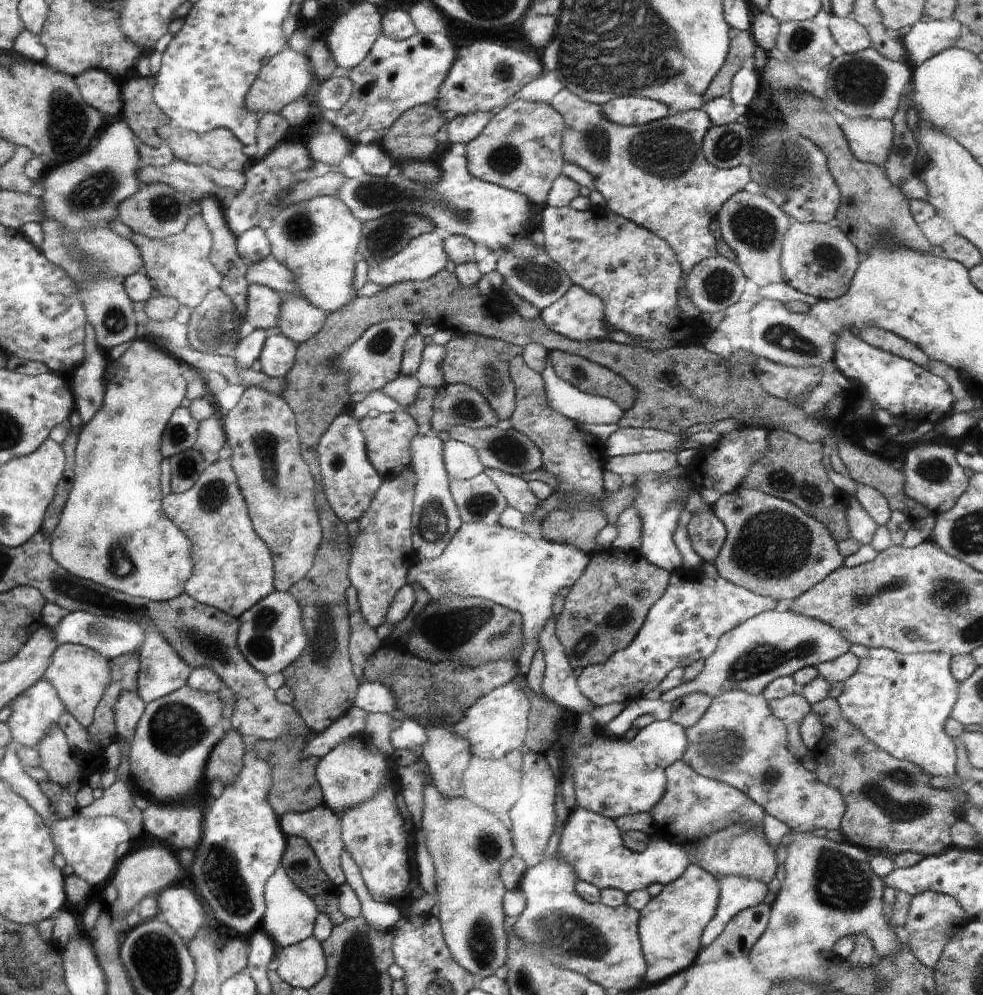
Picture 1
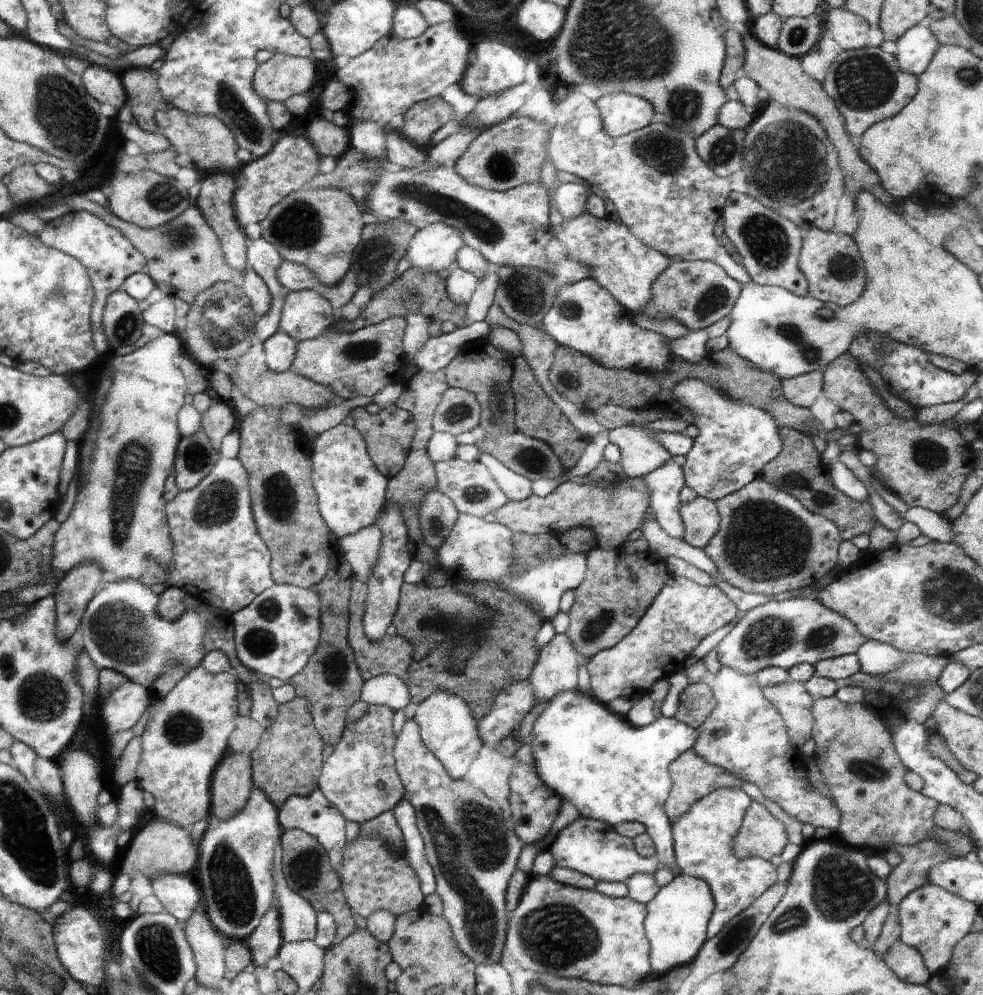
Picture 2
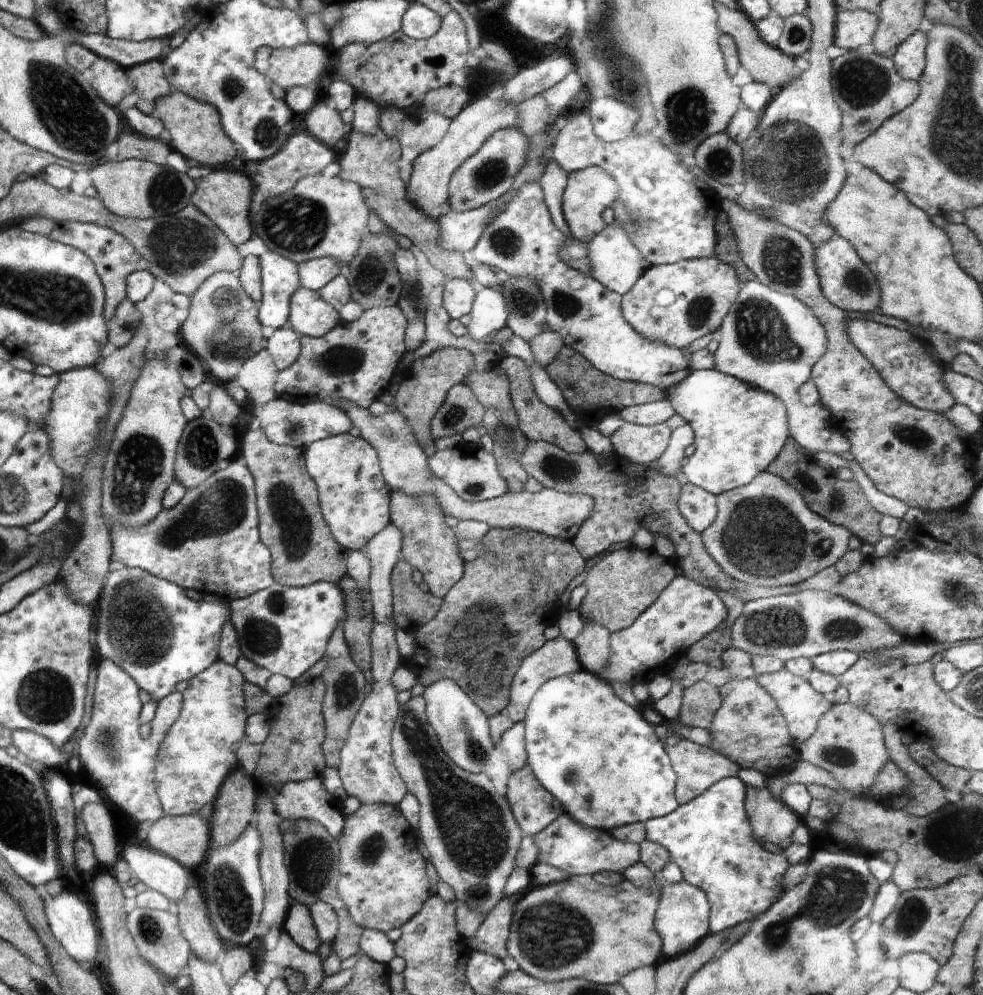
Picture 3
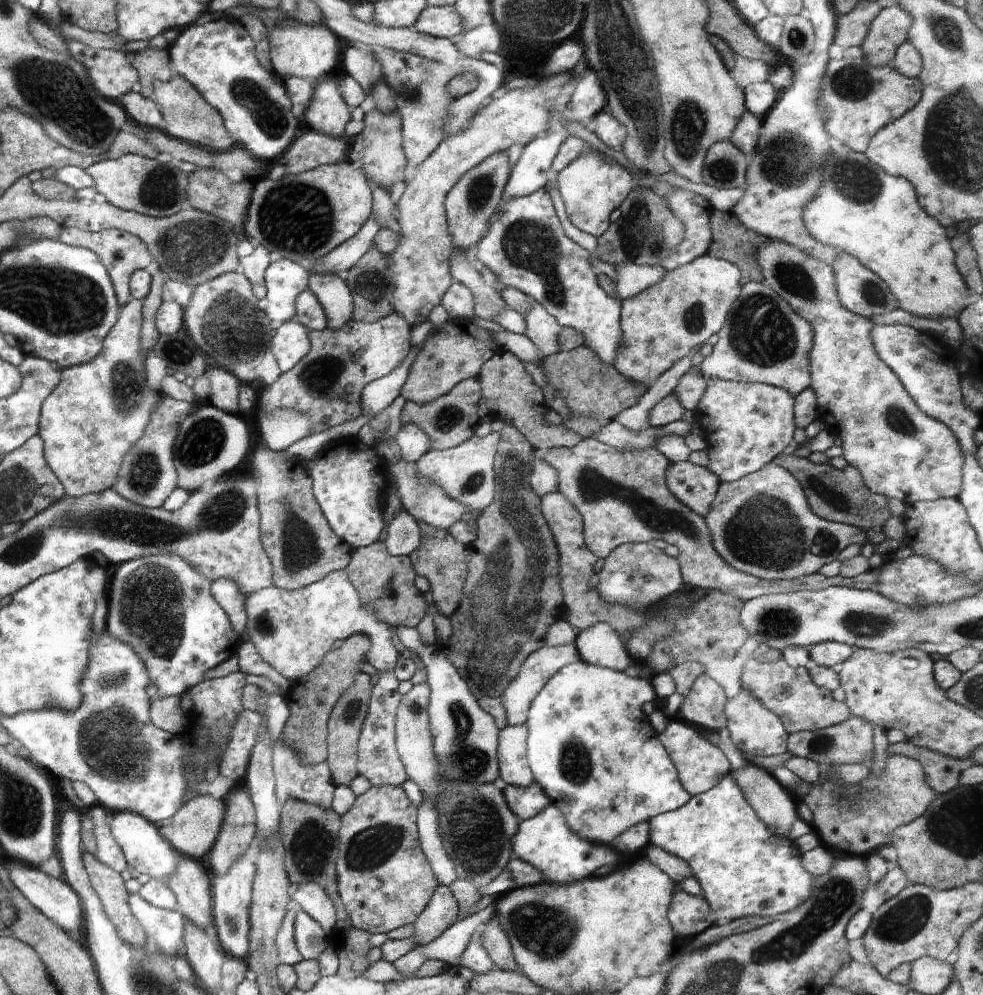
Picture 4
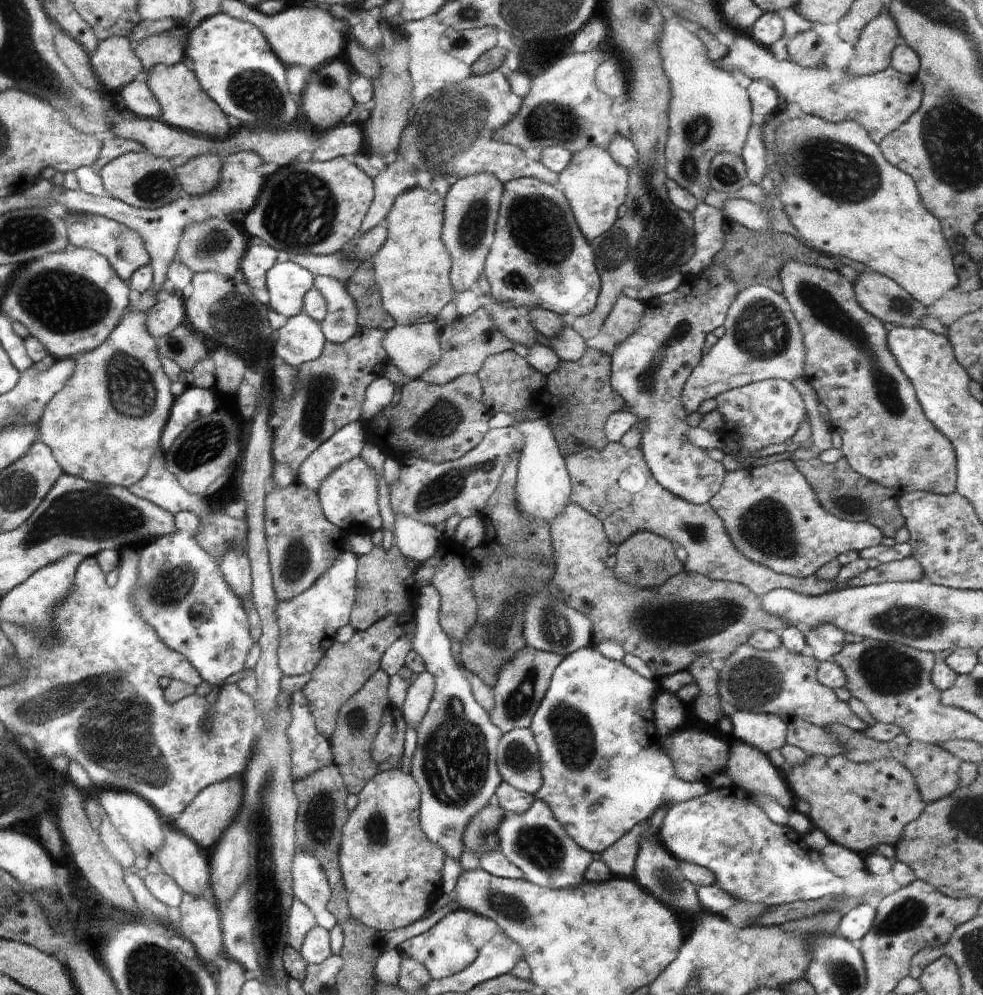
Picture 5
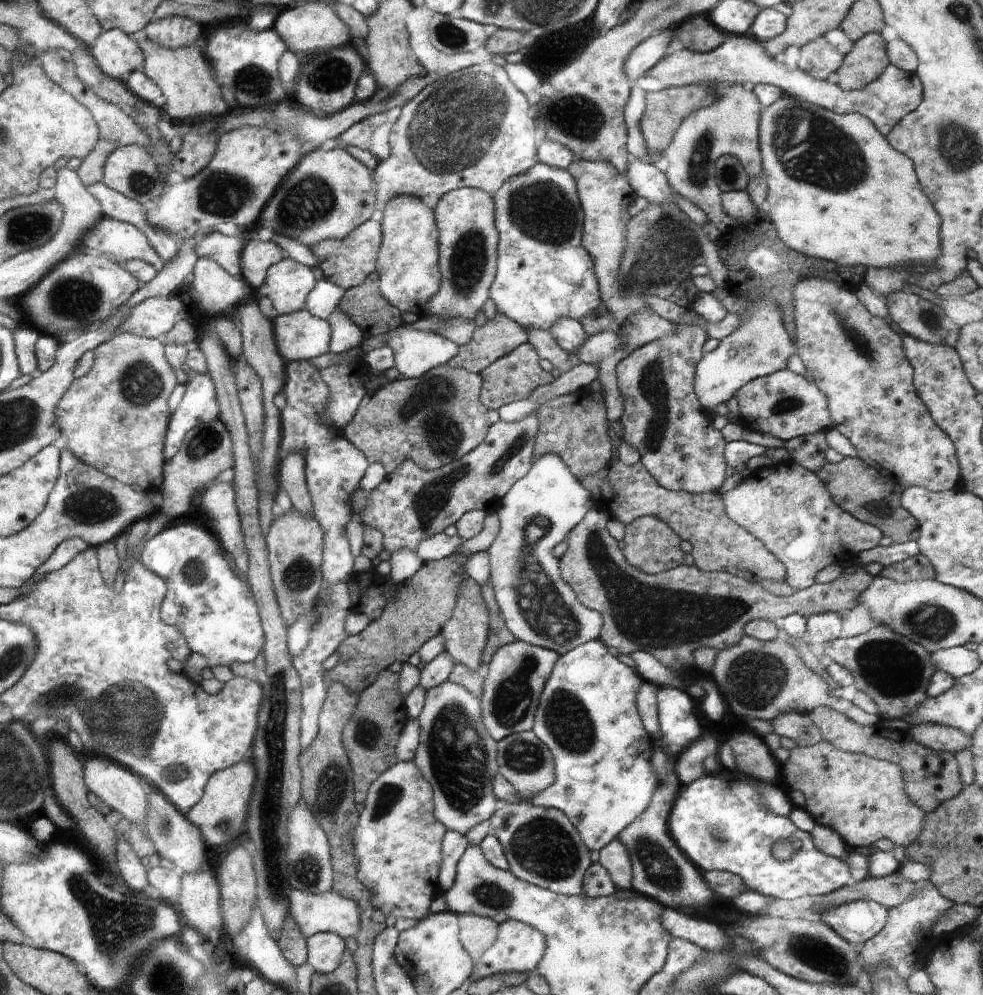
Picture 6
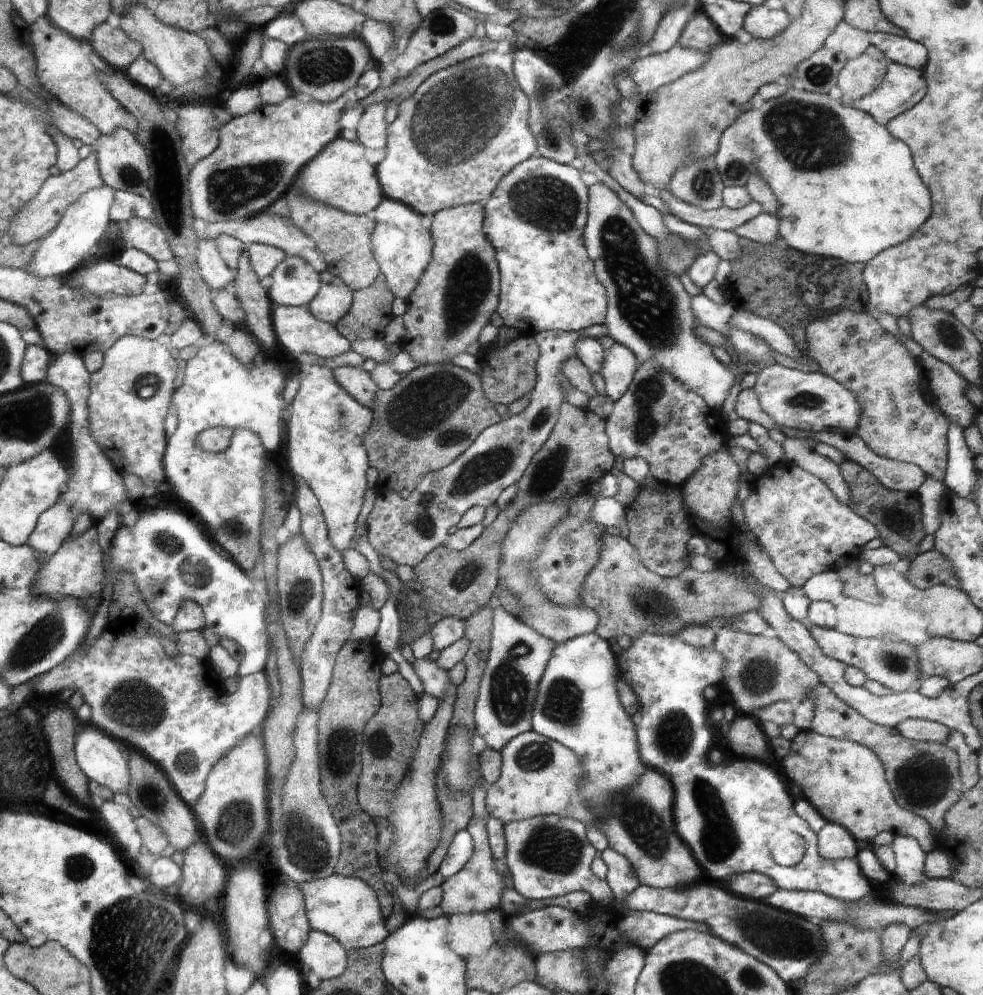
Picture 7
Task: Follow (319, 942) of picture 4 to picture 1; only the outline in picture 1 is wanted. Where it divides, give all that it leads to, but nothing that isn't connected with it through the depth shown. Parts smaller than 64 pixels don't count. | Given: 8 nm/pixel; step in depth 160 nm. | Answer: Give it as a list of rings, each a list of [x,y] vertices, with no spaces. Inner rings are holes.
[[[283,867],[268,880],[266,886],[267,912],[264,912],[262,927],[279,948],[288,947],[314,936],[315,924],[319,917],[319,908],[310,896],[296,886]]]

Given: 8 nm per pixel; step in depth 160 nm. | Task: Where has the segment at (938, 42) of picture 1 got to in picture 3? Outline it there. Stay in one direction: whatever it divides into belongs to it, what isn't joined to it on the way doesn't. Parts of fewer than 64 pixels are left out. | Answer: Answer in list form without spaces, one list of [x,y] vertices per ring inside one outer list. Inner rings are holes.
[[[918,30],[908,36],[896,50],[892,61],[896,66],[897,72],[904,79],[917,82],[922,76],[925,68],[926,44],[928,44],[926,34]]]

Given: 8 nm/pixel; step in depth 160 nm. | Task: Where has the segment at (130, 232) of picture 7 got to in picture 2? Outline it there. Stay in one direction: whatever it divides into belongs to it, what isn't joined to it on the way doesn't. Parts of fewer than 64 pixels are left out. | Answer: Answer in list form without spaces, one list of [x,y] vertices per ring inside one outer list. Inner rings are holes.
[[[68,211],[64,216],[46,223],[39,234],[45,245],[68,253],[78,259],[88,271],[94,287],[92,307],[92,338],[97,353],[109,355],[110,344],[103,327],[103,312],[109,294],[122,289],[123,282],[134,273],[147,273],[144,255],[117,228],[107,225],[100,217],[88,211]]]

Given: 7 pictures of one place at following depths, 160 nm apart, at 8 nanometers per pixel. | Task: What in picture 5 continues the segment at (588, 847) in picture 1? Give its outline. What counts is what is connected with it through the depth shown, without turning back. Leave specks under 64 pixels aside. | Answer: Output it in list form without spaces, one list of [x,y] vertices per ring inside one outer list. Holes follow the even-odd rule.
[[[535,800],[525,813],[504,812],[497,833],[500,852],[523,872],[524,880],[553,889],[576,887],[585,881],[592,853],[572,838],[544,801]]]

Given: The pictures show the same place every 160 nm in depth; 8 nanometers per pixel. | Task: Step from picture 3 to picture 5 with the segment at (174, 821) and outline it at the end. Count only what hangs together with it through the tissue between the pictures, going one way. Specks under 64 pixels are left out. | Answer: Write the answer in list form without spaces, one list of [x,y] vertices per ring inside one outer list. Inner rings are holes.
[[[231,778],[215,782],[203,788],[194,797],[194,800],[186,806],[180,818],[175,820],[174,827],[188,833],[201,845],[210,848],[222,836],[222,830],[231,826],[240,806],[242,806],[242,786],[238,786],[238,779]]]

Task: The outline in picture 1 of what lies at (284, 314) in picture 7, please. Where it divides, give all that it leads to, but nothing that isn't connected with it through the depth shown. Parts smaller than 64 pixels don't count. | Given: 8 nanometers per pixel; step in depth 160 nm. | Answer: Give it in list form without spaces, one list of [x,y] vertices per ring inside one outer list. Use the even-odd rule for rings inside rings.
[[[283,335],[268,336],[259,360],[261,372],[270,378],[285,378],[297,361],[297,345]]]

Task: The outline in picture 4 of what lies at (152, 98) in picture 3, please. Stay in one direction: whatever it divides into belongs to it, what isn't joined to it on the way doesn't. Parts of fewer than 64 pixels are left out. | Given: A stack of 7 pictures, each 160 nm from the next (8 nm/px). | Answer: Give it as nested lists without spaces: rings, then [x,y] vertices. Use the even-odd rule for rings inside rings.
[[[146,47],[133,54],[133,67],[140,73],[140,93],[152,97],[154,84],[172,78],[170,71],[171,55],[168,49]]]

